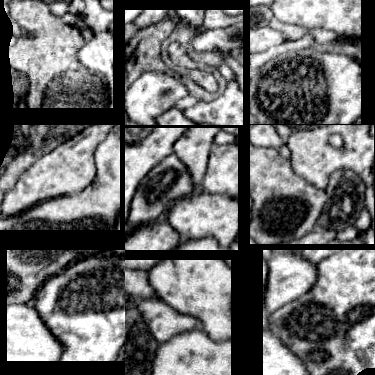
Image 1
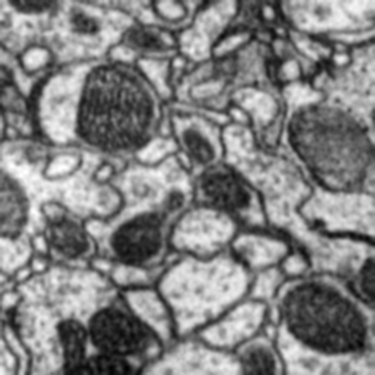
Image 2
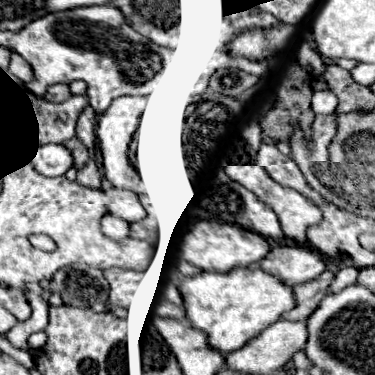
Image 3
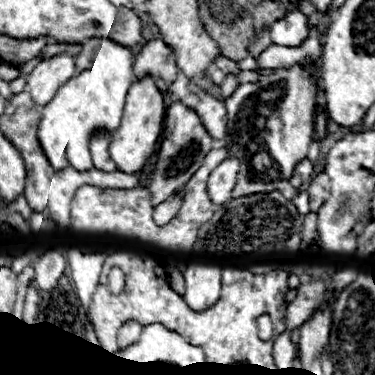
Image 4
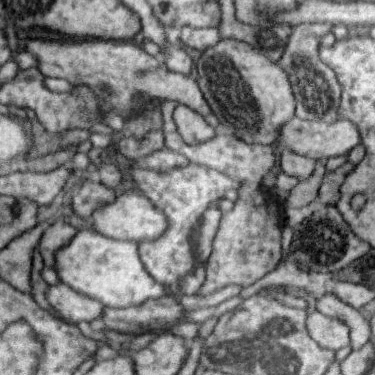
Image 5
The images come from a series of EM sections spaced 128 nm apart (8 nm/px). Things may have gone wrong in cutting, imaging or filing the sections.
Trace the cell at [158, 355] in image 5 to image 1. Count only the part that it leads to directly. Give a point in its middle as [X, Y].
[289, 277]

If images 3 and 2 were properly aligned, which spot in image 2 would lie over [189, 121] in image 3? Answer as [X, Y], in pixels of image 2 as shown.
[108, 86]

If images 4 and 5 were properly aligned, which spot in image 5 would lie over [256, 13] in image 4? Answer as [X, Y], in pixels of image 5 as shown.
[36, 116]

